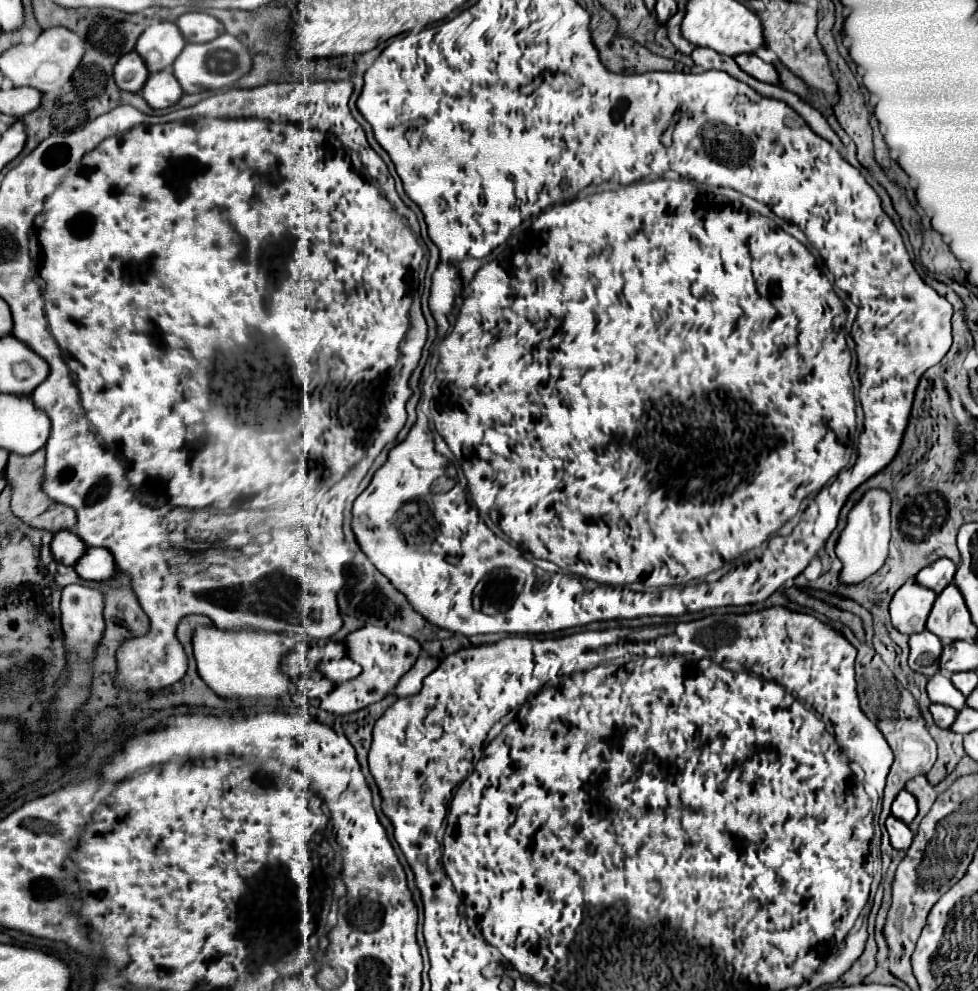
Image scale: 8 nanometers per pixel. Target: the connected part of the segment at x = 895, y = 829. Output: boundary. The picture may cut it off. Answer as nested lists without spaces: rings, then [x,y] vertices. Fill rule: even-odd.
[[[890,816],[888,820],[886,820],[886,828],[888,828],[888,834],[890,834],[890,842],[892,842],[892,846],[896,848],[896,850],[902,850],[902,852],[906,852],[908,848],[910,848],[910,844],[912,844],[912,832],[910,832],[910,828],[906,826],[906,824],[902,824],[902,820],[898,822],[894,816]]]

